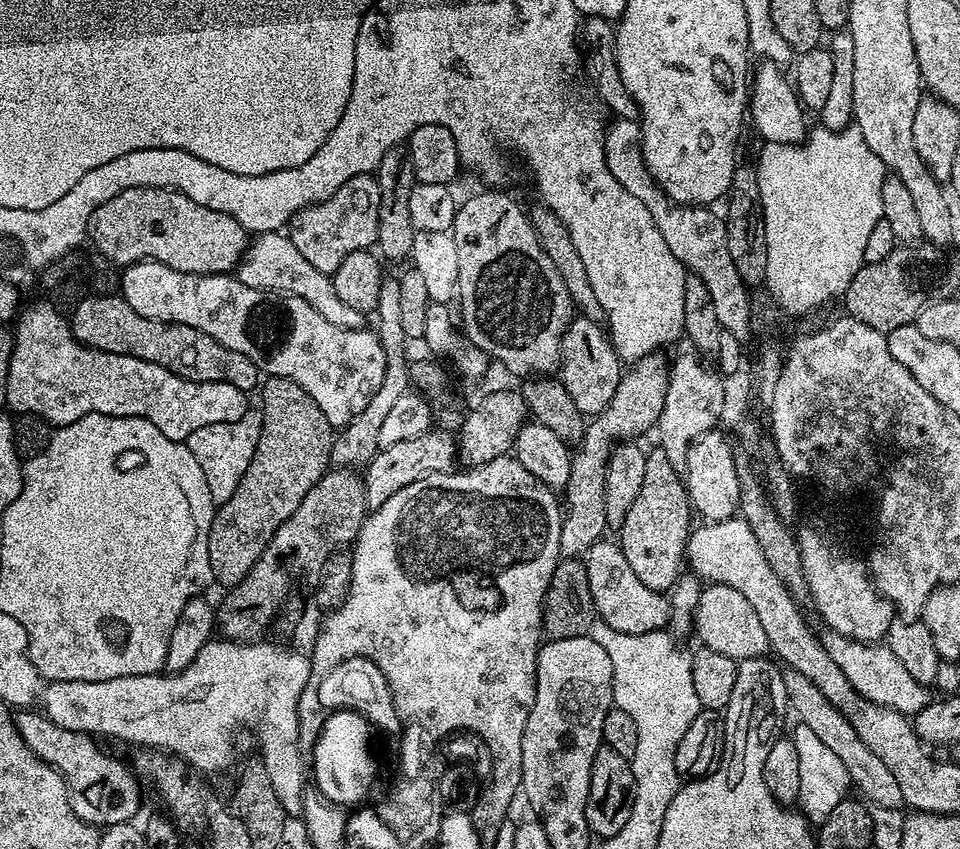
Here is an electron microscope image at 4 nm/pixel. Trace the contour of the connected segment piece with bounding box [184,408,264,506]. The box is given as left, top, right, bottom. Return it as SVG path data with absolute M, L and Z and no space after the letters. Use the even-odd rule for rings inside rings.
M250 408L236 422L214 423L210 427L194 430L194 434L190 434L184 442L206 476L206 484L215 505L219 506L227 502L230 495L234 494L234 490L237 489L242 474L246 472L250 459L253 458L258 438L261 437L263 417L261 409Z

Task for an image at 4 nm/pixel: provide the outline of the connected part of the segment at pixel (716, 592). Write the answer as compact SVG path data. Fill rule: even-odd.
M708 584L701 589L693 616L693 629L703 647L734 658L737 662L765 657L771 651L768 635L754 606L738 590L725 584Z

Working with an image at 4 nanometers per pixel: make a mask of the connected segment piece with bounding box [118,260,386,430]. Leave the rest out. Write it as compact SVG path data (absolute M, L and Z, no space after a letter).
M157 260L130 264L121 272L119 295L142 318L194 326L194 330L210 334L214 342L246 354L261 373L298 382L322 406L322 414L333 429L343 429L365 410L382 383L386 357L377 333L368 332L367 327L334 326L302 298L254 290L254 286L246 286L232 274L199 276L170 270Z

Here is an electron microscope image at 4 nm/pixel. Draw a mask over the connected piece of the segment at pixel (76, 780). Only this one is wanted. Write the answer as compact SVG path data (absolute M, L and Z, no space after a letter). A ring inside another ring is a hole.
M39 710L17 711L14 723L22 742L30 746L32 753L60 771L68 787L70 806L78 818L97 826L122 824L133 819L132 815L140 808L140 788L127 763L124 765L118 757L103 752L88 733L66 730Z

